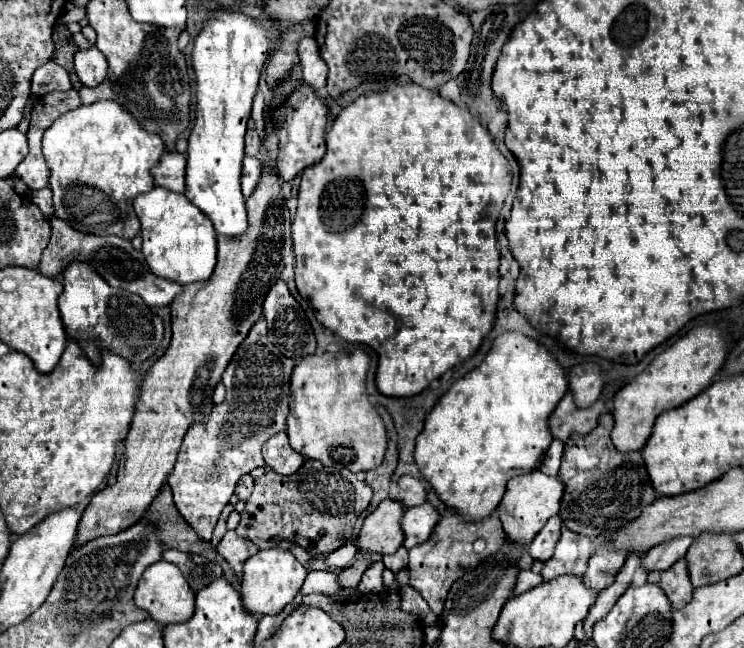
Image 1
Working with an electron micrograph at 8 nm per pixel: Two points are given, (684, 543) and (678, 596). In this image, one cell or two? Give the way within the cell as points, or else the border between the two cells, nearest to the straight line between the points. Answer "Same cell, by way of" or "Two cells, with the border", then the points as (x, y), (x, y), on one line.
Two cells, with the border (648, 573), (669, 570), (673, 564), (677, 563), (677, 560), (685, 557)

